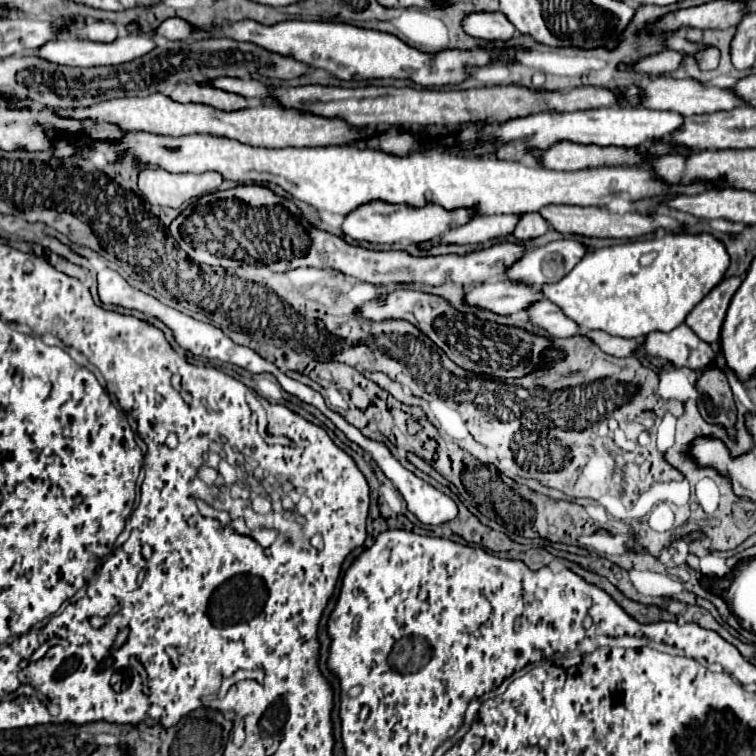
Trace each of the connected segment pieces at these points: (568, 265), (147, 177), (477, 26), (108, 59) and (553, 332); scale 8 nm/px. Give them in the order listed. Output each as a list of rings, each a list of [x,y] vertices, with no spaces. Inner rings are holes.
[[[558,240],[530,250],[506,274],[510,280],[526,282],[537,290],[544,284],[560,282],[586,254],[586,244],[578,240]]]
[[[146,168],[138,174],[138,188],[154,206],[182,208],[196,202],[204,194],[212,194],[222,184],[222,174],[172,174],[162,168]]]
[[[478,12],[470,14],[464,20],[464,30],[474,36],[488,42],[510,42],[516,34],[516,28],[508,22],[508,18],[500,12]]]
[[[68,34],[60,36],[58,40],[50,40],[44,46],[40,46],[34,56],[44,58],[48,62],[60,64],[60,66],[80,66],[80,68],[94,68],[94,66],[112,66],[112,64],[124,64],[124,62],[132,62],[134,58],[140,58],[144,54],[148,54],[154,48],[154,40],[146,38],[146,36],[120,36],[116,38],[112,44],[98,44],[98,42],[86,42],[80,38],[70,38]]]
[[[550,300],[536,302],[534,306],[530,306],[528,314],[532,324],[548,330],[550,336],[568,338],[568,336],[578,336],[582,332],[580,326],[572,318],[568,318],[558,306],[554,306],[554,302]]]

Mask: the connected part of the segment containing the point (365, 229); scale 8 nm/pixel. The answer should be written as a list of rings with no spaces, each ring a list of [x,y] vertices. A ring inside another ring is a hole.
[[[370,202],[370,206],[362,206],[362,210],[354,210],[342,222],[344,234],[354,240],[368,240],[372,244],[394,244],[394,242],[414,242],[422,244],[434,240],[450,222],[466,224],[470,214],[466,210],[454,210],[454,214],[446,214],[440,206],[424,206],[422,210],[410,210],[408,206],[386,206],[384,202]]]

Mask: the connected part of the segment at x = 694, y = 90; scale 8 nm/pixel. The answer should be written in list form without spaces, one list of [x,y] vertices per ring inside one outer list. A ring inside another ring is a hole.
[[[652,78],[648,86],[644,86],[644,100],[642,106],[654,108],[654,110],[672,110],[682,116],[692,116],[692,114],[710,114],[716,110],[732,110],[734,106],[740,106],[742,102],[724,88],[716,86],[702,86],[696,80],[674,80],[674,78]]]

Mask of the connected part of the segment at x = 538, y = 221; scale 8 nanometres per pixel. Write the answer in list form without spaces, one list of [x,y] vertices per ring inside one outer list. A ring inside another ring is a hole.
[[[526,212],[518,220],[518,224],[514,228],[514,236],[520,242],[528,242],[528,240],[532,240],[536,236],[546,234],[548,228],[550,228],[550,224],[548,224],[548,220],[542,214],[538,214],[538,212]]]

